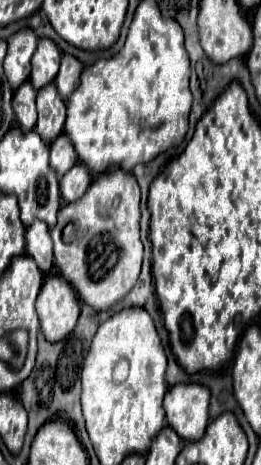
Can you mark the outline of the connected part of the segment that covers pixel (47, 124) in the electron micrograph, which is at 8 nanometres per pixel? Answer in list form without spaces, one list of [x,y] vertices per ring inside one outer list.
[[[48,84],[38,92],[38,124],[36,124],[36,132],[46,144],[50,144],[54,136],[62,132],[64,118],[66,118],[66,102],[58,96],[56,86]]]

